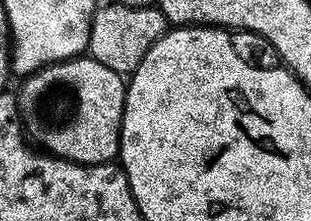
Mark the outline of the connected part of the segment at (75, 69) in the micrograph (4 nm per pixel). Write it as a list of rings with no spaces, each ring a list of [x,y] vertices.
[[[81,54],[76,57],[80,64],[71,60],[47,64],[48,80],[52,80],[52,92],[48,92],[48,100],[42,104],[44,111],[44,144],[51,155],[61,156],[75,164],[111,164],[120,155],[120,135],[122,134],[122,118],[124,117],[124,90],[126,80],[123,75],[115,73],[102,65],[95,57]]]

